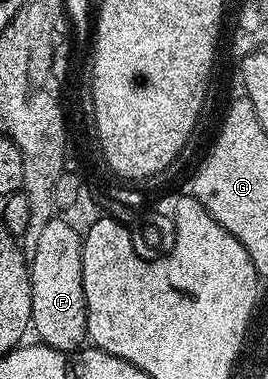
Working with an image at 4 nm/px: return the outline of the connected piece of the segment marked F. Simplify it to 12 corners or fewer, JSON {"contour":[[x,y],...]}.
{"contour":[[54,217],[29,261],[38,342],[87,339],[83,235]]}

